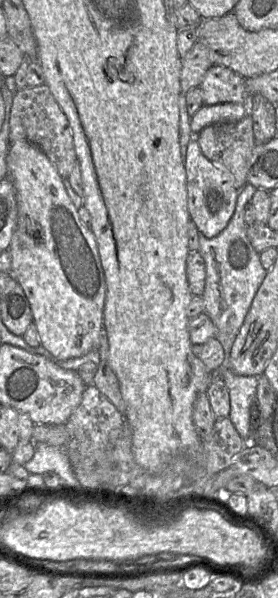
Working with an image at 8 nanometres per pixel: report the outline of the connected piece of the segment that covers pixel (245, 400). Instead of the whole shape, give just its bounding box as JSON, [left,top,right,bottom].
[211,363,258,439]

